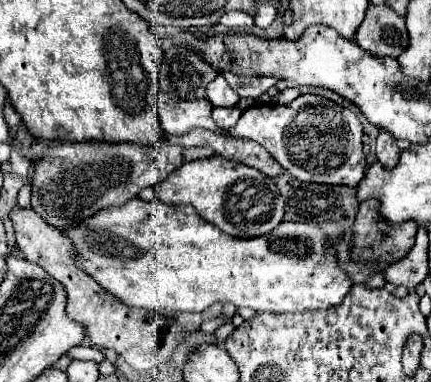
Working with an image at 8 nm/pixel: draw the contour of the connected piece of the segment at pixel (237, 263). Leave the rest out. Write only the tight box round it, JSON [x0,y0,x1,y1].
[61,198,351,314]

